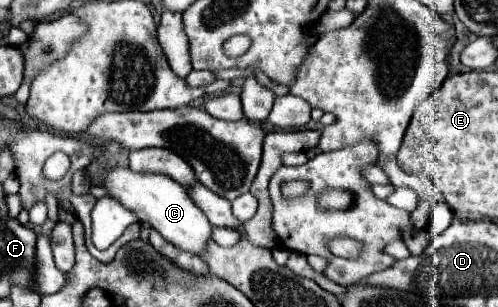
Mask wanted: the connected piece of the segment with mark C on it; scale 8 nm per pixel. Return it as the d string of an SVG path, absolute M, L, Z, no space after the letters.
M120 167L108 173L104 187L110 191L110 197L118 199L120 203L124 203L124 207L134 211L138 221L150 223L174 247L194 253L198 257L206 253L208 241L212 239L212 225L208 223L200 207L190 199L188 189L180 187L180 183L164 175L156 175L156 173L140 175L130 171L128 167Z

